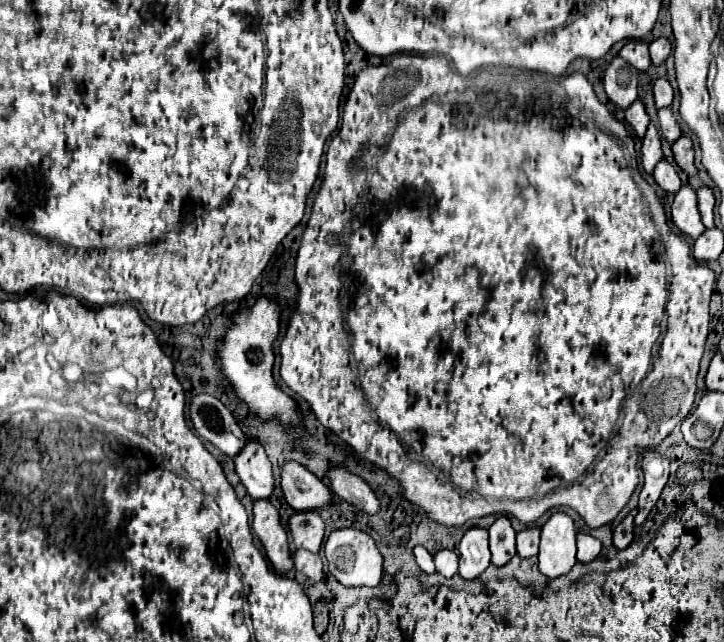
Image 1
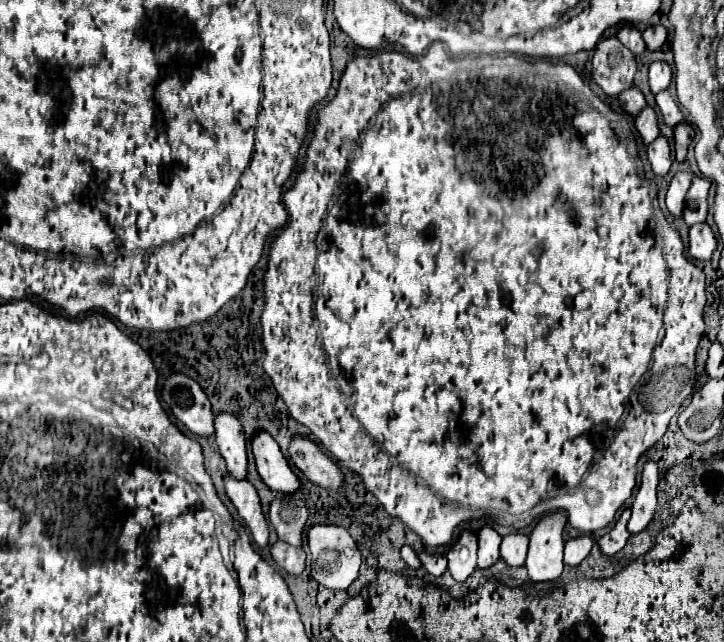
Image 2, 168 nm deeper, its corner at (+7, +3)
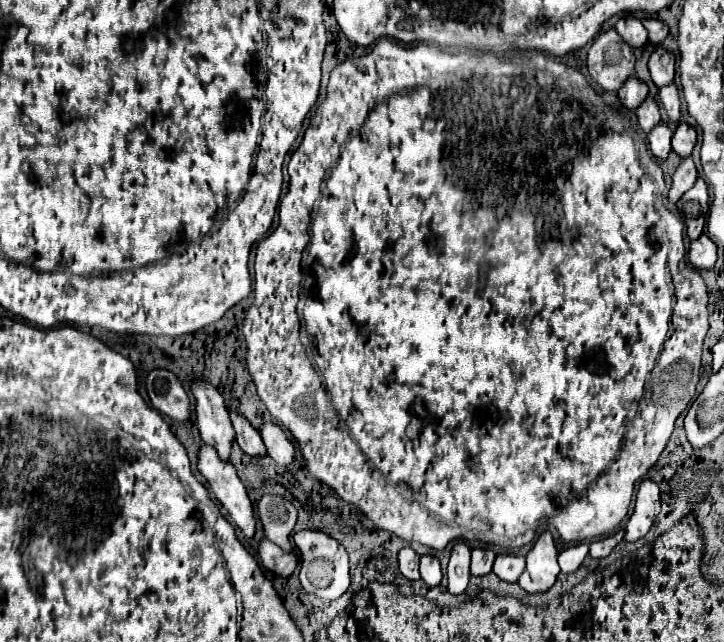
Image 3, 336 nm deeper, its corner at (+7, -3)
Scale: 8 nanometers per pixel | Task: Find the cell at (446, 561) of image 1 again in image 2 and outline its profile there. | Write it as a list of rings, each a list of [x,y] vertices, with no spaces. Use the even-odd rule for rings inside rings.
[[[422,552],[420,554],[422,566],[432,574],[432,576],[442,576],[442,572],[446,570],[446,556],[436,554],[436,552]]]

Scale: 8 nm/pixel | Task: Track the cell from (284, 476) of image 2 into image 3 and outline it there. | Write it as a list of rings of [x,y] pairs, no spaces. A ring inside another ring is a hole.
[[[230,410],[230,422],[236,432],[236,442],[238,446],[248,454],[248,456],[264,456],[264,442],[260,440],[258,430],[238,412]]]

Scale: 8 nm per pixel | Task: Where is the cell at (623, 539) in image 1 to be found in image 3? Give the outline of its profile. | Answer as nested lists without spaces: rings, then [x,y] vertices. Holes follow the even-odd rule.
[[[618,530],[618,532],[614,532],[614,534],[606,536],[606,538],[600,538],[600,540],[592,542],[590,544],[590,556],[592,558],[604,558],[604,556],[608,556],[614,550],[614,546],[618,542],[622,542],[622,538],[624,538],[624,532]]]

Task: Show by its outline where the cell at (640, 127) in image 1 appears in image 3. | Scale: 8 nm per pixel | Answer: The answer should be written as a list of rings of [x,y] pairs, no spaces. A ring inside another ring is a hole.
[[[630,76],[630,78],[622,84],[622,88],[620,88],[620,92],[618,92],[620,102],[622,102],[626,108],[630,108],[630,110],[636,110],[636,108],[644,102],[646,96],[648,96],[648,86],[646,86],[640,78],[636,78],[636,76]]]

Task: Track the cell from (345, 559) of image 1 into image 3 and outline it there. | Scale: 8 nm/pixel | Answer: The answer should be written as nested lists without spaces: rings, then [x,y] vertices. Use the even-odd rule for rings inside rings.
[[[300,530],[292,536],[294,546],[300,552],[300,584],[308,594],[314,594],[322,600],[336,600],[340,598],[350,586],[350,564],[348,554],[342,544],[338,544],[332,536],[316,530]]]

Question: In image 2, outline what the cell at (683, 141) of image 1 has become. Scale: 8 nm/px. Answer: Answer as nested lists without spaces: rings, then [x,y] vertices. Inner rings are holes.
[[[680,122],[674,128],[674,154],[676,154],[678,162],[684,162],[686,150],[688,150],[688,144],[692,142],[692,138],[694,138],[694,130],[692,130],[690,124]]]

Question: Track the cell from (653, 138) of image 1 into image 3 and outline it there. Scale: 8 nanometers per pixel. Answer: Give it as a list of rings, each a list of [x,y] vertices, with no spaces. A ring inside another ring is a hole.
[[[648,96],[638,108],[636,108],[636,116],[638,116],[638,124],[642,126],[644,132],[652,130],[652,126],[656,126],[660,122],[660,110],[658,104],[652,96]]]

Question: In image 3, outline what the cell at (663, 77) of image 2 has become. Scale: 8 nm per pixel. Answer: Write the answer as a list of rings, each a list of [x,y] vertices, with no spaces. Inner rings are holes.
[[[658,46],[648,62],[652,80],[658,88],[662,88],[664,84],[670,84],[674,80],[674,68],[676,68],[676,58],[670,50],[666,50],[664,46]]]

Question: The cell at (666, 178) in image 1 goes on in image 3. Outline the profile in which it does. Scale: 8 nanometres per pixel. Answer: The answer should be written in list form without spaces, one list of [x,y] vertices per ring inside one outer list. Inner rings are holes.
[[[662,122],[648,132],[648,144],[650,144],[650,150],[656,158],[660,158],[660,160],[668,158],[668,152],[672,150],[670,138],[672,138],[672,130]]]

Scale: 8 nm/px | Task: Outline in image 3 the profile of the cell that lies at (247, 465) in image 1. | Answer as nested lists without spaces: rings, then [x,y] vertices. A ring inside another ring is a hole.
[[[194,378],[190,382],[190,390],[194,396],[194,416],[200,438],[212,444],[222,460],[228,460],[234,440],[234,428],[230,424],[222,394],[204,378]]]

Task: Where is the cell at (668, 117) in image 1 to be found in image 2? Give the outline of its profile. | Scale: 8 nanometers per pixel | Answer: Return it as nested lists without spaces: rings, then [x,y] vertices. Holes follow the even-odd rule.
[[[668,90],[656,94],[656,104],[658,104],[660,112],[662,112],[662,118],[664,118],[664,124],[666,124],[666,126],[674,128],[676,124],[682,122],[682,112],[680,112],[680,108],[676,106],[676,102],[672,100],[672,96],[670,96]]]

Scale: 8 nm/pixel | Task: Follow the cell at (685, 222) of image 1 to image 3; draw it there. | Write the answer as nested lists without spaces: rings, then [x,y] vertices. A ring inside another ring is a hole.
[[[690,156],[684,158],[684,160],[680,162],[680,166],[676,168],[674,176],[672,176],[672,188],[670,188],[670,194],[668,194],[670,202],[678,202],[680,196],[682,196],[686,190],[692,188],[692,184],[696,182],[696,176],[698,176],[698,174],[696,174],[696,166],[694,166],[692,158],[690,158]]]

